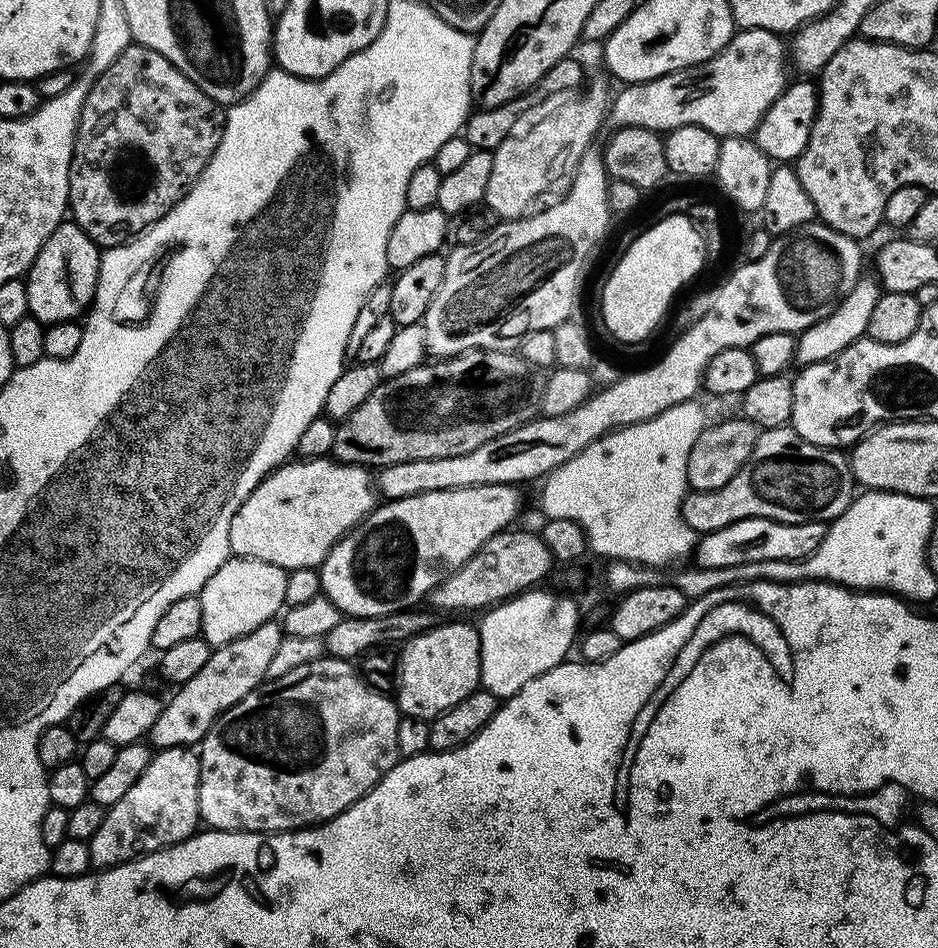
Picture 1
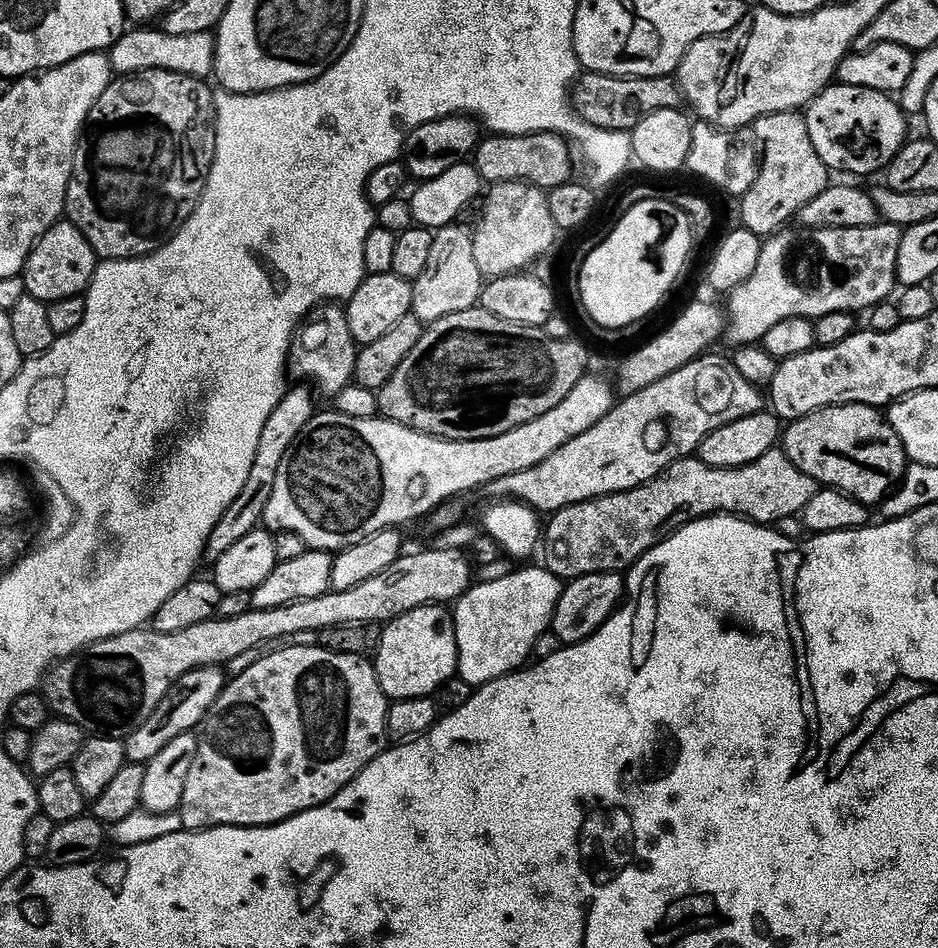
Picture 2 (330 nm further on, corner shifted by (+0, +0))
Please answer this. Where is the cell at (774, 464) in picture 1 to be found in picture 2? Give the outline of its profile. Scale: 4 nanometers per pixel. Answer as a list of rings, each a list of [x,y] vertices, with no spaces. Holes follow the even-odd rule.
[[[776,446],[762,458],[737,468],[711,468],[695,455],[683,456],[645,484],[574,502],[551,513],[542,528],[542,564],[561,578],[595,572],[623,573],[642,553],[691,520],[727,514],[772,526],[775,520],[803,513],[817,487],[816,480],[802,474]]]

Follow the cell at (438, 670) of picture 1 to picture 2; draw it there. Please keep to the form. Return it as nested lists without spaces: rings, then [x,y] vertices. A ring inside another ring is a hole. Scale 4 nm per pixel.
[[[427,604],[406,610],[406,614],[387,621],[380,630],[380,641],[374,653],[374,667],[385,696],[392,700],[432,696],[440,684],[456,672],[456,635],[451,611],[442,604]]]

